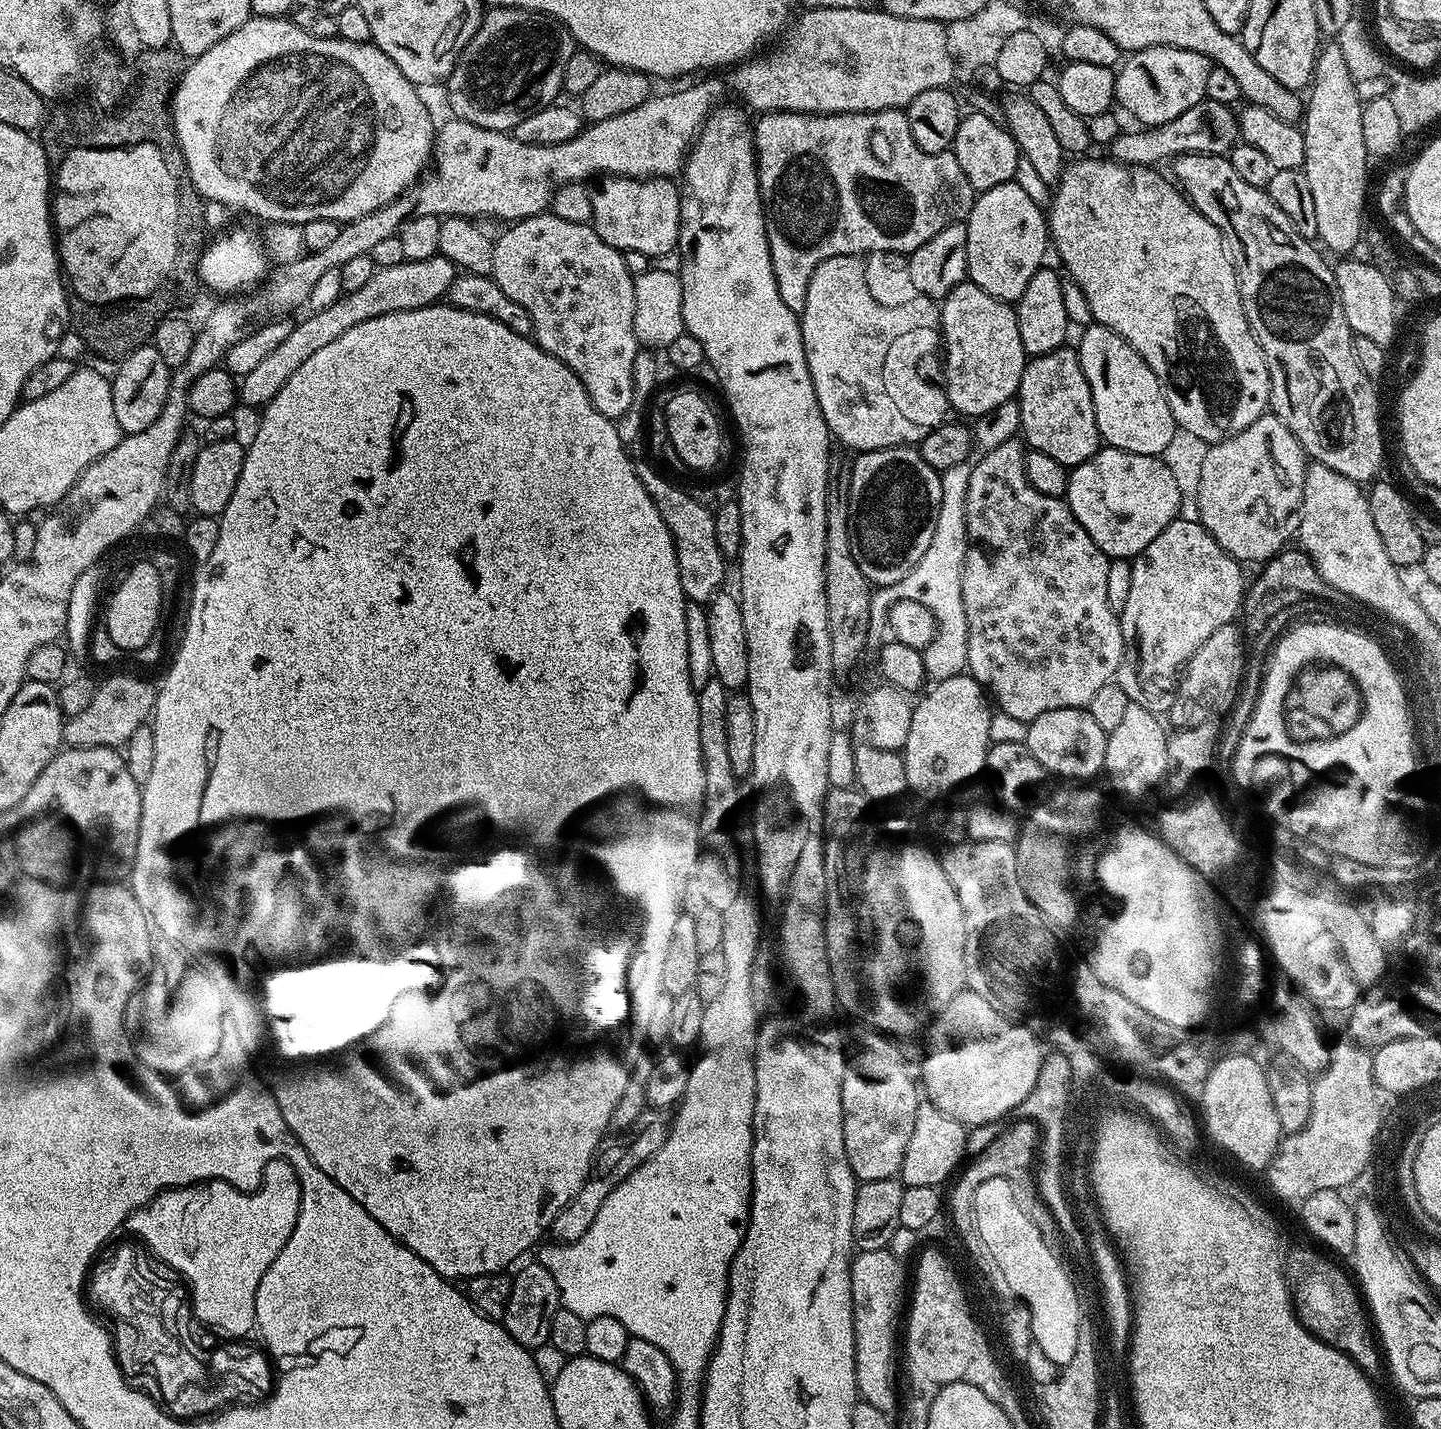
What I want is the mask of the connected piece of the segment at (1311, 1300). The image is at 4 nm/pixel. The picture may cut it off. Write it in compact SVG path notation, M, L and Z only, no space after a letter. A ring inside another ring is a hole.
M1315 1247L1312 1248L1296 1248L1286 1256L1288 1294L1292 1298L1296 1317L1310 1335L1317 1336L1322 1343L1329 1344L1342 1354L1346 1354L1364 1371L1365 1376L1376 1378L1380 1368L1382 1372L1382 1352L1374 1343L1374 1332L1370 1327L1370 1316L1366 1311L1365 1301L1353 1277L1347 1271L1344 1273L1335 1264L1335 1259L1329 1258Z

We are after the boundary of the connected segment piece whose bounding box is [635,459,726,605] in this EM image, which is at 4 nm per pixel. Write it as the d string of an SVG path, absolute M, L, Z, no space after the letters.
M644 460L635 461L636 472L640 476L642 486L646 486L646 494L658 506L658 514L662 514L662 522L672 535L672 541L678 554L678 574L682 582L685 597L693 604L707 605L717 592L721 591L724 580L724 564L726 558L718 550L718 538L714 538L714 512L696 500L691 491L683 492L676 484L671 484L660 472L652 472L652 468Z

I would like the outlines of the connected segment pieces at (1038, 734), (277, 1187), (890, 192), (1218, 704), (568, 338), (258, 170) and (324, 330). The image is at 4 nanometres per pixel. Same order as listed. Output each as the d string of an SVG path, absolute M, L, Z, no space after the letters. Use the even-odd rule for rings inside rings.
M1063 708L1062 710L1046 710L1038 714L1028 724L1028 739L1026 741L1030 754L1038 758L1045 773L1065 776L1068 782L1088 782L1091 776L1105 771L1108 733L1090 718L1084 708Z
M282 1158L271 1159L266 1164L266 1170L263 1171L263 1181L260 1187L254 1192L248 1193L238 1190L234 1186L230 1186L225 1180L209 1180L203 1181L197 1185L188 1185L187 1188L165 1189L155 1197L150 1203L144 1204L138 1210L134 1211L127 1217L124 1223L125 1231L130 1232L129 1235L138 1237L140 1242L144 1244L150 1252L152 1252L164 1264L170 1265L177 1275L183 1278L187 1284L190 1300L192 1296L192 1310L195 1316L204 1324L226 1332L230 1338L244 1338L250 1330L253 1331L256 1325L256 1298L258 1283L262 1280L262 1275L269 1269L274 1258L281 1253L283 1246L289 1241L290 1234L293 1233L294 1226L297 1224L298 1214L301 1206L301 1182L297 1176L297 1172L290 1166L288 1160Z
M891 108L881 112L847 112L846 114L830 114L829 116L809 116L807 112L765 112L754 124L754 139L756 142L756 169L760 183L760 197L764 203L766 230L770 242L770 254L774 266L774 278L778 282L778 294L782 294L782 302L790 306L797 314L803 312L806 306L806 290L810 286L810 278L814 270L826 258L835 256L860 256L864 252L875 254L910 254L922 246L922 242L930 242L938 230L947 224L959 224L967 220L977 193L970 186L966 174L962 174L962 166L958 166L958 158L951 151L938 154L926 154L914 142L914 134L910 134L907 111Z
M1235 623L1218 626L1202 646L1184 665L1176 686L1172 707L1168 709L1167 719L1172 719L1172 728L1193 728L1209 723L1219 712L1228 714L1236 701L1240 681L1244 678L1246 663L1246 640Z
M548 210L541 212L539 216L530 217L529 220L517 220L511 226L505 228L508 229L500 237L497 235L494 240L492 279L495 280L498 286L502 286L502 294L514 298L514 302L518 302L518 306L522 306L526 310L526 314L530 314L532 336L537 346L546 354L561 360L570 370L574 370L574 374L582 382L590 402L607 420L613 422L620 420L626 414L626 410L634 407L634 394L636 393L634 390L634 358L638 351L636 335L634 334L634 286L636 281L630 274L630 270L626 270L624 253L617 250L614 246L602 242L602 238L591 224L566 222L566 218L553 216L551 211Z
M253 15L234 34L226 34L222 42L210 46L206 54L195 57L183 69L174 95L170 101L172 122L176 129L176 140L184 155L186 166L190 170L190 178L205 201L223 204L225 209L237 208L240 212L249 212L260 220L268 220L272 224L298 224L314 222L318 218L347 222L357 220L370 210L378 210L378 206L386 206L386 202L394 202L403 189L415 184L424 175L434 156L434 123L424 100L419 96L417 85L412 84L394 66L388 55L375 44L369 42L346 42L339 36L330 38L314 38L306 34L291 19L279 16ZM212 140L232 140L233 148L208 148Z
M439 254L425 260L404 259L398 266L377 268L374 278L370 278L370 282L366 282L360 289L345 292L332 306L313 311L304 320L298 320L289 337L265 357L252 373L241 377L238 386L239 401L248 406L263 407L277 396L278 390L290 380L302 363L315 351L322 350L327 343L334 342L334 338L342 338L342 334L346 334L346 330L353 326L358 326L358 322L370 322L370 318L378 318L382 314L418 310L443 301L457 275L456 264Z

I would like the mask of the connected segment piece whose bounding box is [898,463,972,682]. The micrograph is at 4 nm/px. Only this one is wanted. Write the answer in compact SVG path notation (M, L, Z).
M972 464L950 466L950 470L940 473L942 482L942 506L938 510L938 526L934 526L934 539L926 554L918 561L918 566L902 578L898 592L904 598L919 598L934 614L938 631L934 642L923 649L924 665L928 671L928 680L937 682L954 678L963 673L968 666L966 654L966 606L962 606L962 566L968 553L968 531L966 530L966 490L970 486Z

